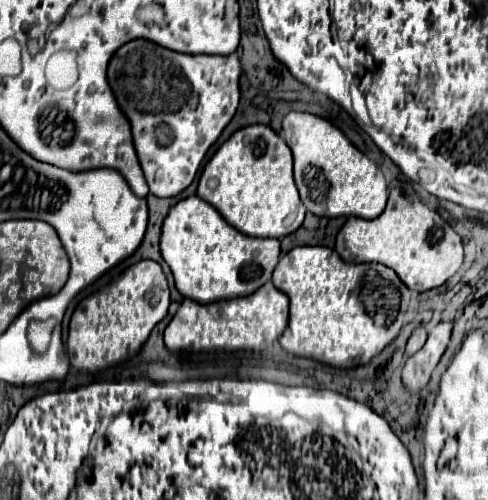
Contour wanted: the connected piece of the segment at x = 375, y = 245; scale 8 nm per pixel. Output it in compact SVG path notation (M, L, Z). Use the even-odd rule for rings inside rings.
M398 189L390 191L388 205L382 215L376 219L362 219L362 217L348 217L344 227L336 237L336 251L348 263L382 263L396 271L396 275L406 283L408 289L418 293L444 285L462 265L462 241L460 235L430 207L426 207L418 195L406 195Z

